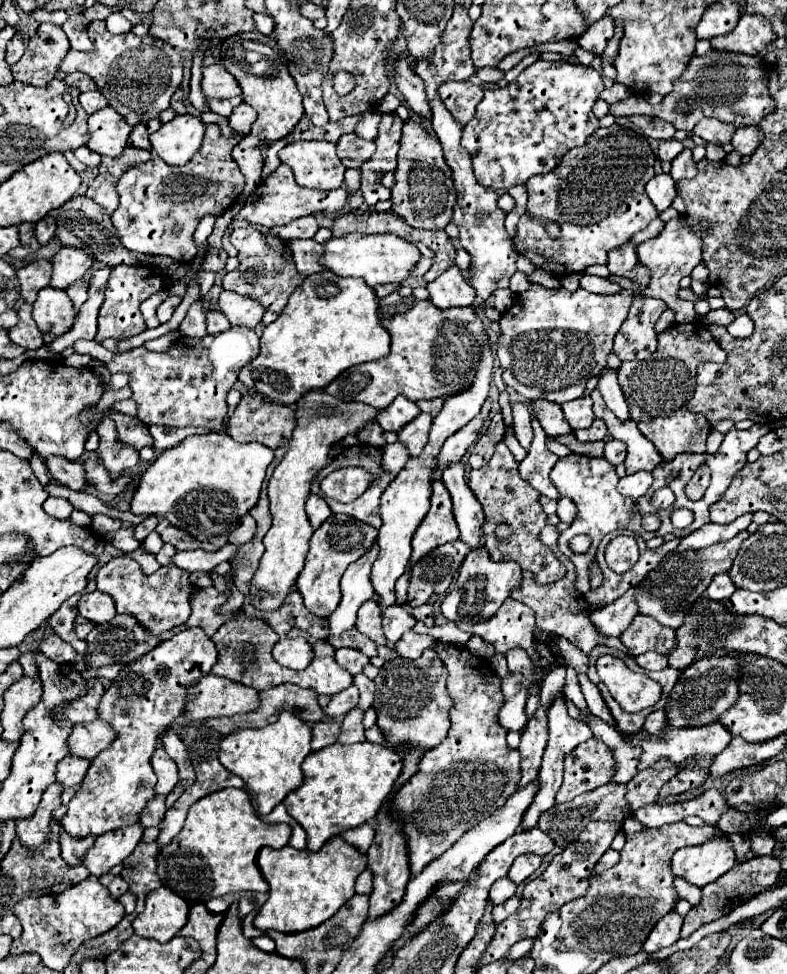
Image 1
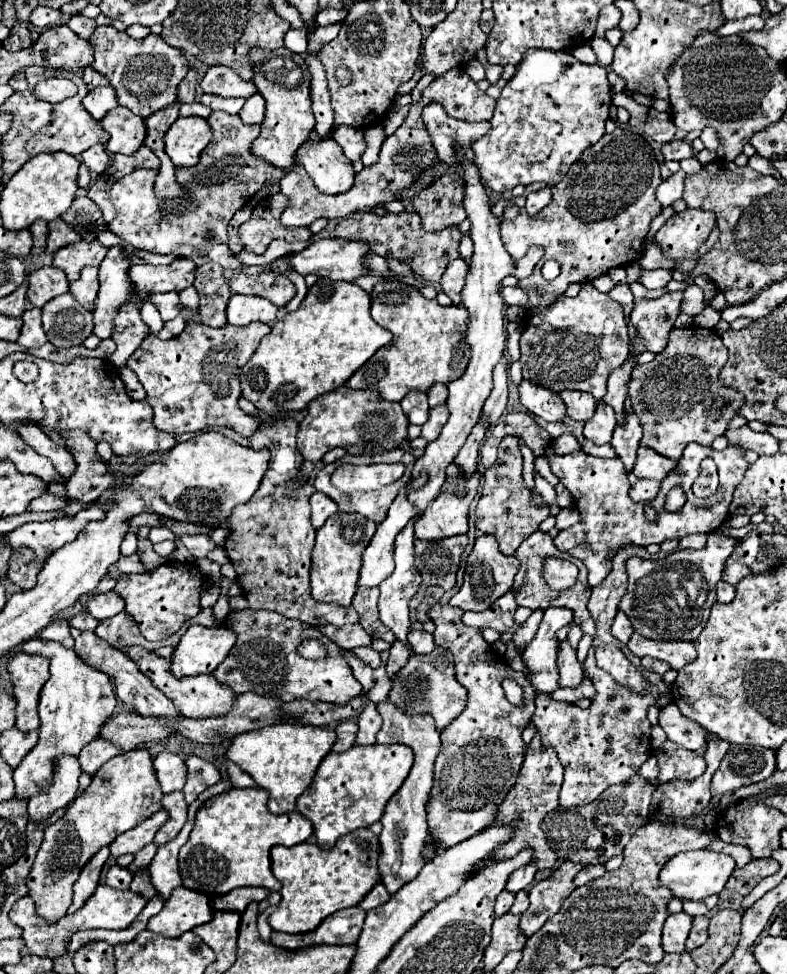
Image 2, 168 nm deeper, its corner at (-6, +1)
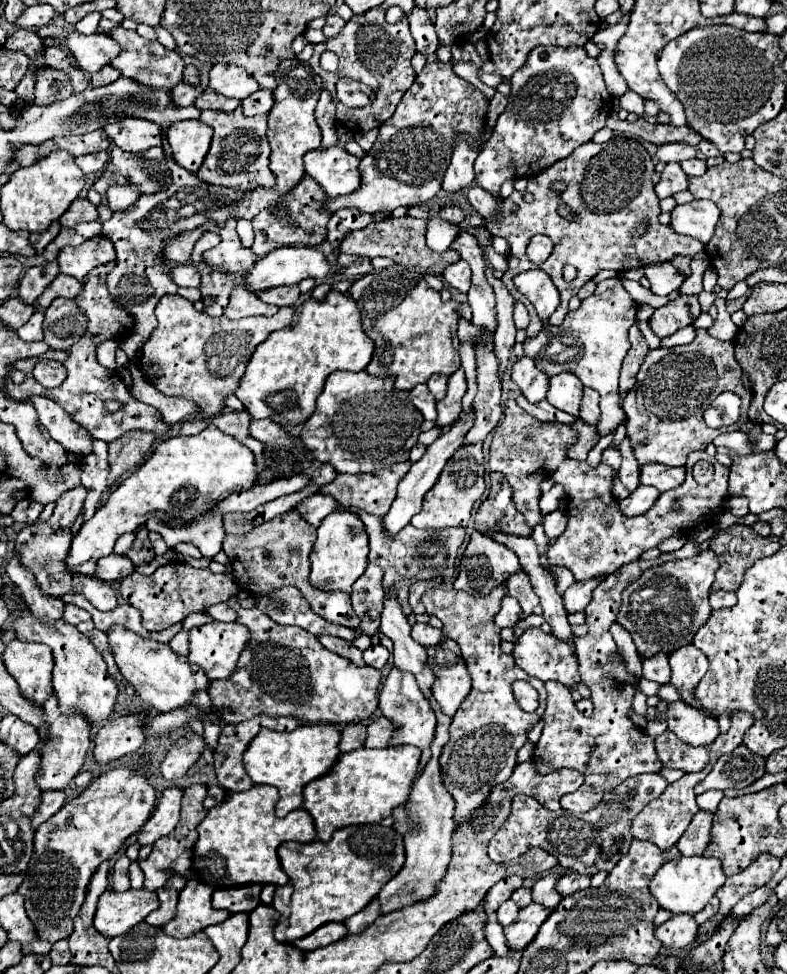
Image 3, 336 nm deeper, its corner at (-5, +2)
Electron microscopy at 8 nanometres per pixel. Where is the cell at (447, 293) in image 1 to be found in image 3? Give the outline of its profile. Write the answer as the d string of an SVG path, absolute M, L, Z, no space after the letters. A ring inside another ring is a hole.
M458 261L458 263L452 263L450 267L446 267L446 271L442 273L442 279L450 285L450 287L454 287L454 289L458 289L460 293L468 293L468 289L470 289L470 267L468 267L468 263L466 261Z

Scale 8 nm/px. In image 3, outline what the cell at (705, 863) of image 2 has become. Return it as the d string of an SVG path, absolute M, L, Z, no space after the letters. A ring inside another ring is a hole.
M694 855L694 857L680 857L664 863L658 873L654 875L650 883L652 895L658 899L658 905L662 909L672 911L674 915L678 913L698 913L704 909L704 905L716 895L718 887L722 887L726 881L726 875L722 871L722 861L716 857L704 857L704 855Z

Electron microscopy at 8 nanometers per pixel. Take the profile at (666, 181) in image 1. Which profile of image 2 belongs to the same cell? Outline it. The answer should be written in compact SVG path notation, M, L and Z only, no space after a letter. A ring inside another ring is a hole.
M679 170L675 174L671 174L667 180L663 180L657 188L657 200L661 202L661 206L671 206L675 200L679 200L683 196L683 180L685 180L685 172Z

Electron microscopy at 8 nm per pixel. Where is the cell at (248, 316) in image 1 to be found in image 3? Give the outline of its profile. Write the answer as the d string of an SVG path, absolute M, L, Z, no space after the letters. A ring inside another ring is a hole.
M234 287L232 295L230 295L230 303L224 311L224 317L228 319L244 319L244 317L252 317L252 315L274 315L278 313L276 305L268 305L264 301L260 301L252 291L244 289L244 287Z

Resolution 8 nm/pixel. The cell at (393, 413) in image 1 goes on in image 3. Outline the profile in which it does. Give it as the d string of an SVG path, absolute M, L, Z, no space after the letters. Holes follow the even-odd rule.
M416 385L408 395L410 395L410 403L414 403L414 407L424 415L424 419L430 421L436 419L436 401L426 385Z

